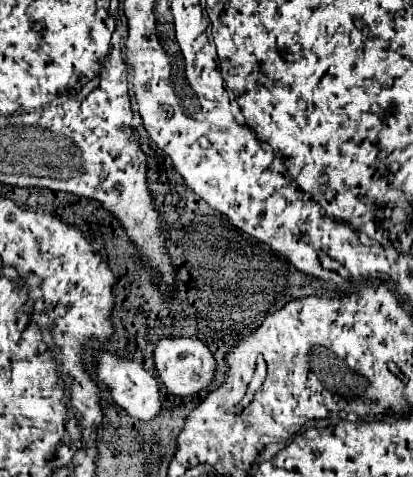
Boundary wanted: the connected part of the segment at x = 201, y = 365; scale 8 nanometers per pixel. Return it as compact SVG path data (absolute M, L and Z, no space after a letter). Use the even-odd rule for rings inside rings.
M166 336L166 338L160 338L154 348L154 366L156 366L156 372L162 380L162 384L168 390L168 394L192 396L212 382L216 362L212 358L210 350L200 340Z

